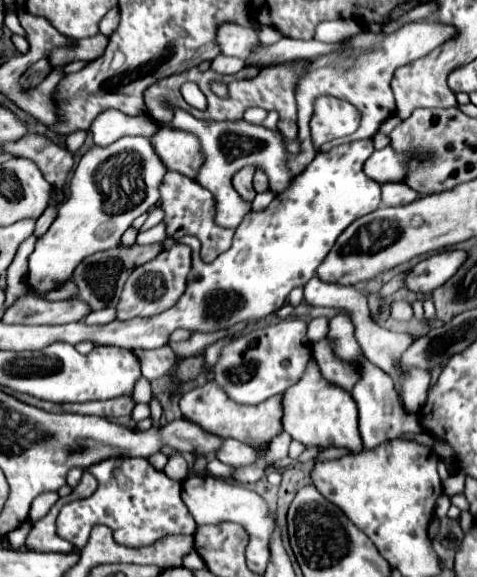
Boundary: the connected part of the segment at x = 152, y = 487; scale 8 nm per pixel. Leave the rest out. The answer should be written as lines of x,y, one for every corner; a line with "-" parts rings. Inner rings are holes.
109,458
109,460
103,460
99,464
85,468
85,472
93,474
99,482
95,494
85,500
75,500
67,504
57,518
57,534
69,540
77,550
81,550
87,544
89,532
95,524
109,526
113,530
115,540
123,546
149,546
167,534
193,534
195,532
193,516
189,514
189,510
185,510
183,500
181,500
181,484
171,480
165,472
153,468
145,458
117,458
117,460

